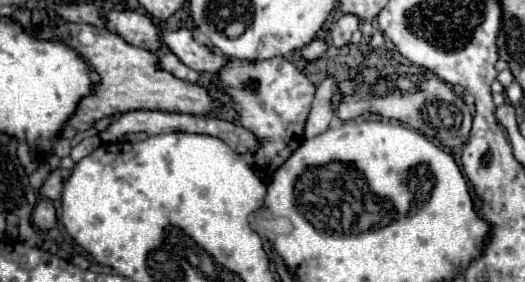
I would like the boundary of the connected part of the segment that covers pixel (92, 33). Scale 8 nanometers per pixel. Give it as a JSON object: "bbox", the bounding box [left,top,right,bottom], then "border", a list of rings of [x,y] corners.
{"bbox":[39,22,221,138],"border":[[[65,22],[57,28],[41,26],[39,30],[41,38],[61,38],[69,46],[73,46],[91,66],[101,76],[101,82],[93,88],[93,94],[83,98],[77,114],[69,120],[67,128],[63,130],[61,136],[73,138],[77,132],[85,132],[95,126],[95,122],[113,116],[113,114],[125,114],[131,110],[165,110],[165,112],[187,112],[187,114],[209,114],[209,112],[219,112],[221,102],[209,96],[209,90],[201,84],[191,84],[185,82],[167,70],[161,70],[159,58],[145,50],[137,48],[133,44],[127,44],[119,34],[107,30],[107,28],[97,28],[89,24],[75,24],[75,22]]]}

